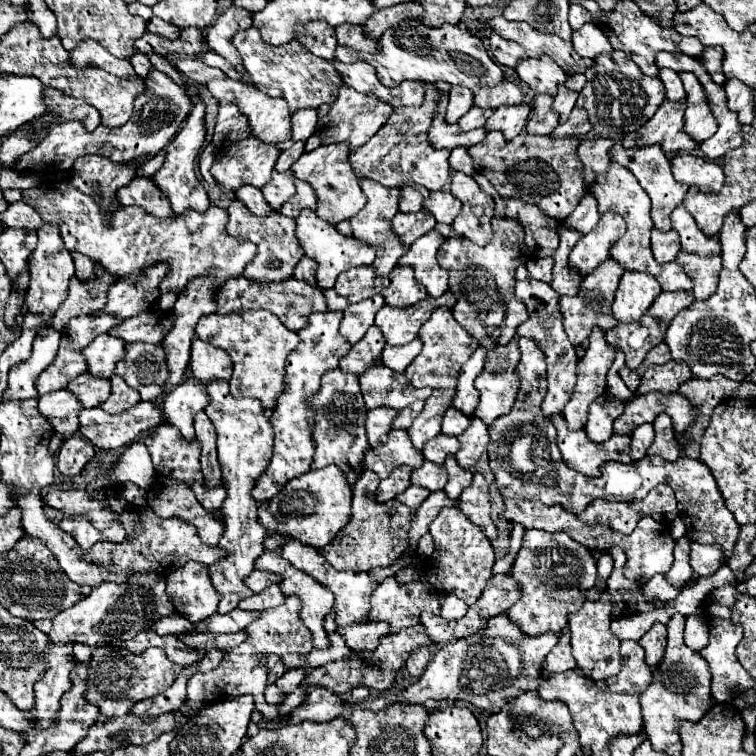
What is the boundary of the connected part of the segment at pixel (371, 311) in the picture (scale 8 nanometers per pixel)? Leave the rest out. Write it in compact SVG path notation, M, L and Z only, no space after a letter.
M372 296L366 298L362 302L350 304L344 310L344 318L340 324L340 334L350 342L356 344L362 340L362 336L366 334L366 330L374 324L374 316L376 312L384 306L384 298L382 296Z

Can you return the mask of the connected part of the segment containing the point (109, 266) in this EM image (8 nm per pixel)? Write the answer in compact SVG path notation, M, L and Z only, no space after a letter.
M70 180L44 182L30 190L4 190L4 198L8 202L22 200L46 218L46 222L58 222L60 236L70 252L88 256L118 278L138 276L146 268L166 262L170 268L168 278L158 286L160 294L182 294L192 278L208 272L212 272L214 290L218 290L230 278L240 278L246 264L250 264L258 252L250 240L240 240L226 232L228 214L218 206L210 206L206 212L186 210L186 214L178 218L156 218L138 206L118 206L114 212L104 212L92 196L80 192Z

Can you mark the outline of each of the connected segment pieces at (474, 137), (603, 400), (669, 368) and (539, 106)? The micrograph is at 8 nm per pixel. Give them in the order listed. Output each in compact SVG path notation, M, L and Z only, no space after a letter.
M444 94L444 102L442 106L438 106L438 114L430 126L430 144L434 148L446 148L446 150L454 150L458 146L462 148L470 148L474 144L480 144L486 138L486 128L482 128L480 132L462 132L458 128L458 124L446 124L444 114L446 114L446 102L448 102L448 94Z
M604 392L598 400L590 404L588 420L586 420L586 434L592 442L606 442L612 436L612 422L622 414L624 402L614 398L612 394Z
M670 360L662 366L650 366L640 380L636 396L644 396L654 390L658 390L662 394L672 394L688 378L692 378L690 368L682 362L676 362L676 360Z
M548 94L534 96L534 110L532 110L530 120L526 124L526 130L530 134L548 136L560 124L560 118L558 118L558 114L554 114L552 104L554 104L554 98Z

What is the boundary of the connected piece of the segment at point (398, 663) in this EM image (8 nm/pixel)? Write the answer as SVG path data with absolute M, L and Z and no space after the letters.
M416 624L416 626L410 626L410 628L402 628L398 634L386 634L386 636L380 638L380 644L378 644L376 650L350 652L350 656L346 656L342 660L328 662L328 664L324 664L320 668L310 670L310 674L304 678L304 682L292 694L286 696L286 700L280 704L280 710L290 712L294 706L298 706L306 698L304 692L308 690L308 686L324 686L326 690L330 690L330 692L334 692L338 696L350 692L354 686L366 686L366 688L384 692L384 690L392 688L392 684L396 680L396 674L404 666L406 658L410 658L412 650L418 648L418 646L430 646L430 642L426 638L426 630L424 630L422 624Z

